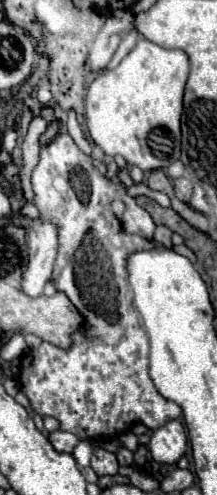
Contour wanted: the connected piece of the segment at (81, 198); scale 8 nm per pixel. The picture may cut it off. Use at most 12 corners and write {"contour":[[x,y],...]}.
{"contour":[[68,132],[32,172],[50,282],[82,316],[20,362],[34,412],[80,440],[180,418],[148,376],[116,188]]}

